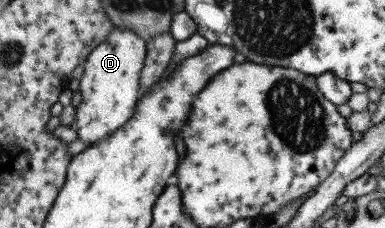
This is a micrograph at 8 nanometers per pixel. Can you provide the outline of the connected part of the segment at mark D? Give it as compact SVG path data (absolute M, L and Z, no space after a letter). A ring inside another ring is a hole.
M118 26L109 31L103 43L88 53L81 65L83 75L78 80L79 102L75 107L75 124L71 125L76 129L77 140L83 140L86 147L112 134L131 117L139 96L138 81L145 54L145 41Z

